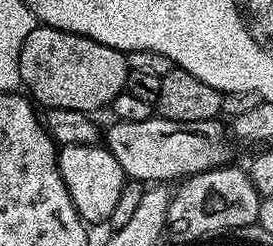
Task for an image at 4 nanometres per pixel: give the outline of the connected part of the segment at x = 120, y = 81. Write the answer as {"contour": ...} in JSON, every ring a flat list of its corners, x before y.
{"contour":[[42,23,36,24,35,29,29,31,29,36,25,38,25,47,21,47,19,70,25,89,27,85,28,91,26,90,26,92,40,106,43,104,43,107,47,109,81,111,88,115,95,115,98,109,106,110,112,99,127,88,128,68,124,50,105,47,105,43,97,43,85,35,61,31,53,28,52,25]]}

